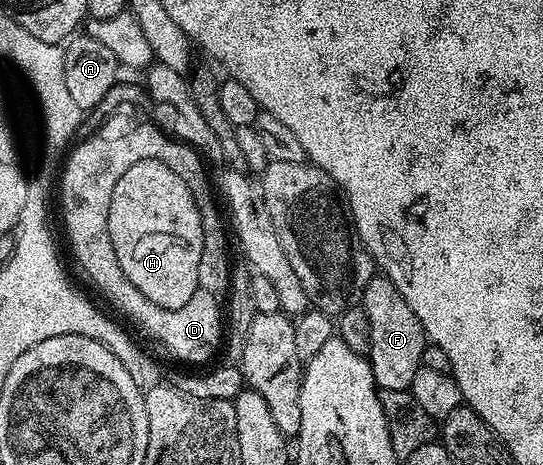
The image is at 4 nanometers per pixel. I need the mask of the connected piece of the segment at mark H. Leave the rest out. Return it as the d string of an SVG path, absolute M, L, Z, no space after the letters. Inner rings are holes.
M143 159L122 173L107 207L109 241L113 243L113 253L117 253L125 277L129 277L153 305L161 305L161 309L181 309L181 305L187 304L189 297L200 290L197 265L202 253L201 213L188 186L161 161Z

